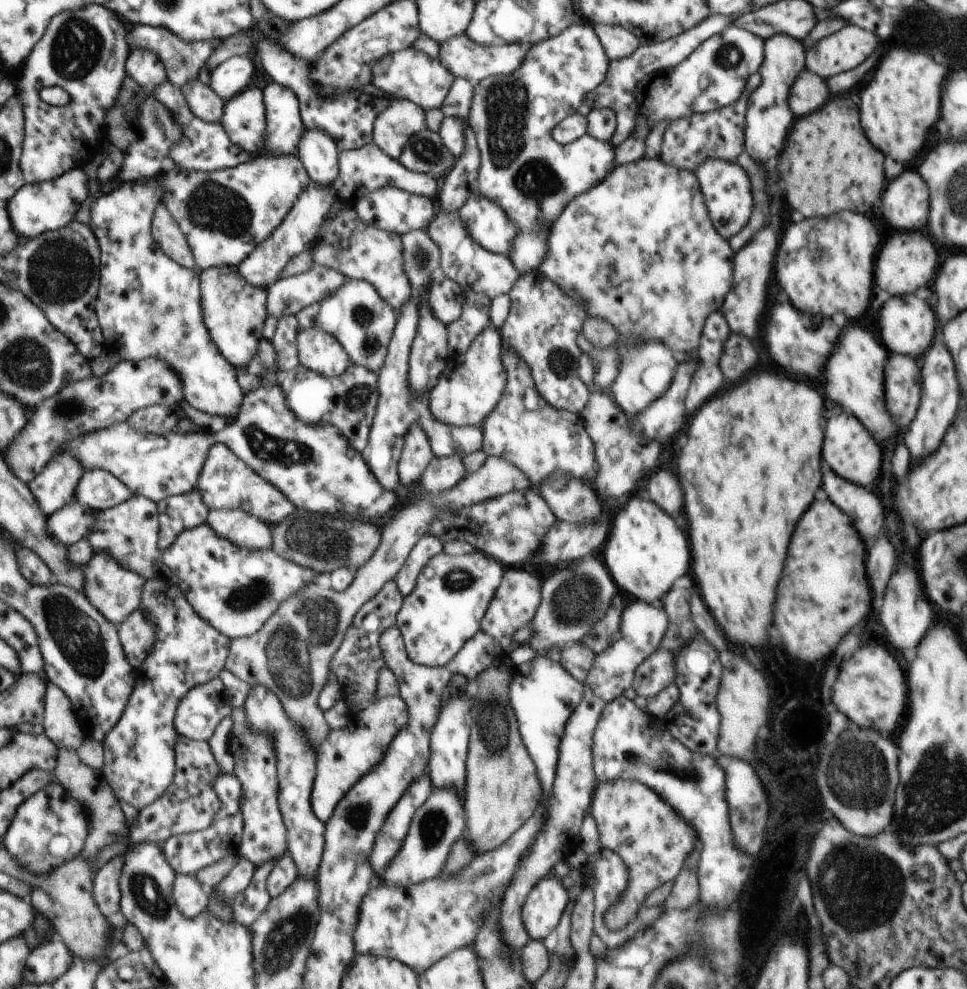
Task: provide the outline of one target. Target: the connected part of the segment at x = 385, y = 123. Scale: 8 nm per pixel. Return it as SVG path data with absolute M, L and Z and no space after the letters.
M392 98L375 120L373 143L390 158L399 159L409 138L427 128L424 114L412 101Z

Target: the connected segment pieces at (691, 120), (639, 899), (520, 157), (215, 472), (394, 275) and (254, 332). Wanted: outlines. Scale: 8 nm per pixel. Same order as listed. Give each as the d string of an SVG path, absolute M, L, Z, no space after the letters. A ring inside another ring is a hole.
M759 72L752 73L748 77L744 90L738 100L735 100L729 105L723 106L721 109L715 111L707 113L694 113L686 118L673 120L665 130L659 158L662 159L667 165L674 165L680 170L689 170L693 173L695 172L695 168L706 159L717 158L727 160L728 162L736 161L738 156L742 154L742 151L745 150L744 129L749 98L753 93L753 90L756 90L760 86L761 80L762 77Z
M620 779L598 783L589 813L596 822L602 847L617 852L629 868L629 885L625 893L605 912L606 926L615 931L637 916L647 894L664 883L674 882L694 852L699 836L670 803L638 781Z
M586 23L565 28L556 36L533 44L525 53L521 65L506 76L492 75L473 86L473 97L468 124L476 135L480 151L480 170L475 190L497 202L510 220L518 222L519 233L515 237L508 258L521 275L538 270L548 254L548 240L553 222L561 216L570 201L601 183L615 169L615 146L588 134L577 141L561 145L554 140L551 130L563 118L574 114L583 103L584 94L592 92L605 78L611 60L608 58L594 29Z
M218 443L210 449L209 458L204 464L204 470L197 480L196 489L200 489L210 511L216 509L242 509L256 518L263 520L269 526L281 523L286 517L298 510L293 502L271 482L262 478L257 471L252 470L233 450L225 444Z
M346 207L333 217L325 219L309 249L314 262L328 262L350 279L363 279L369 282L396 311L411 295L411 284L403 269L401 235L362 222L352 207ZM352 218L356 218L356 220L352 220ZM336 222L342 222L342 224L336 224ZM330 234L334 234L334 236L340 234L338 242L334 242L332 247L326 244L326 238L328 240L334 238Z
M219 266L200 271L201 301L206 326L221 353L238 370L256 356L260 340L264 338L264 324L268 320L267 289L249 283L237 268Z

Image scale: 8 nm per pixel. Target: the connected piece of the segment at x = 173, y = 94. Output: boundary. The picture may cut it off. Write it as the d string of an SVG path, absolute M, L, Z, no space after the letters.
M169 80L159 84L150 94L158 99L169 110L173 119L178 123L181 133L169 150L169 157L177 163L178 167L189 171L212 172L227 169L248 162L253 158L252 154L243 148L236 146L226 134L224 127L218 123L207 123L198 118L190 110L184 93Z

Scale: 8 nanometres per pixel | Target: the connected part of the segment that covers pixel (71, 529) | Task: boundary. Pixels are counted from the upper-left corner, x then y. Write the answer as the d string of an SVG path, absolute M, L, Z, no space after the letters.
M82 504L66 505L49 516L49 535L66 547L76 544L95 525L93 512L94 510Z

